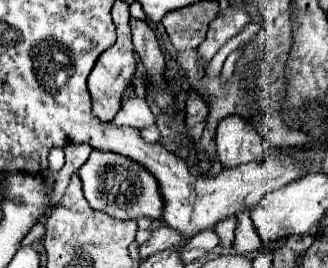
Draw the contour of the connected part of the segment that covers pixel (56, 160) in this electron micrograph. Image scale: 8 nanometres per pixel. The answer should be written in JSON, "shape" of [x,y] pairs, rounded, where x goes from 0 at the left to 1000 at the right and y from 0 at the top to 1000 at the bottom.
{"shape":[[[192,552],[149,560],[149,642],[168,649],[186,627],[192,627]]]}

